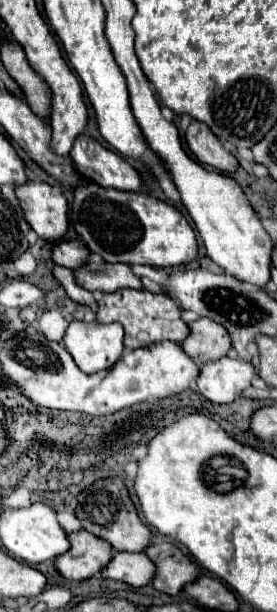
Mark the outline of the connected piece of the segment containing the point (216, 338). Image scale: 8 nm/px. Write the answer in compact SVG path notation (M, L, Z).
M203 317L189 323L189 335L179 345L195 363L201 365L203 361L217 361L225 357L231 349L231 337L225 327Z

